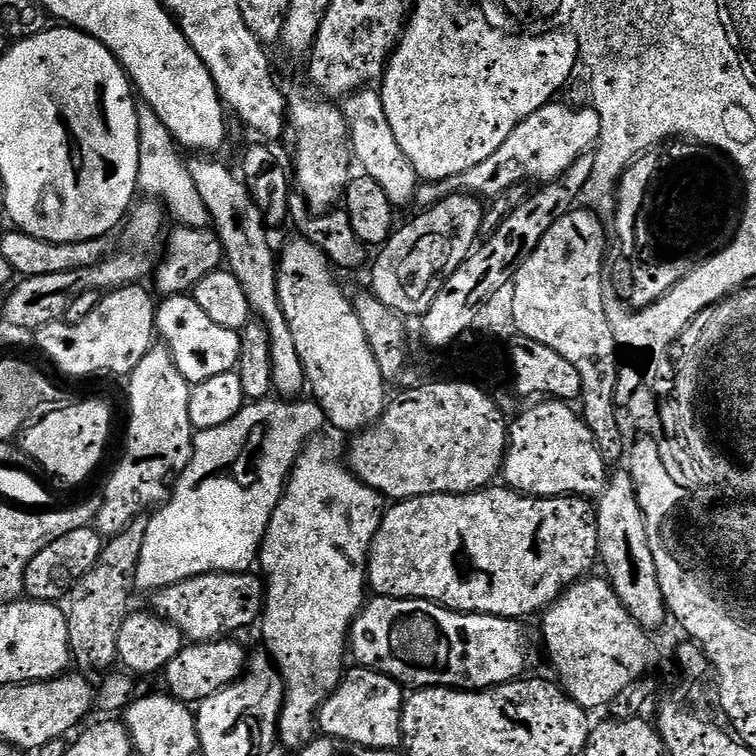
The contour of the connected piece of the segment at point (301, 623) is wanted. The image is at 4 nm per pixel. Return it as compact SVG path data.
M313 438L308 441L307 444L304 445L303 452L300 453L300 457L296 459L296 467L292 469L292 475L288 478L288 483L284 485L284 493L280 496L280 501L278 502L278 506L274 510L274 514L270 518L270 526L266 530L266 534L264 535L264 540L260 544L260 555L258 557L258 568L262 573L262 579L266 585L266 591L264 594L264 611L262 613L262 625L264 624L264 644L268 649L266 649L267 655L270 657L273 664L276 666L276 671L280 673L282 679L284 679L284 709L280 712L280 727L278 729L278 740L281 745L285 744L288 748L293 748L293 750L299 750L301 748L305 748L308 744L312 743L313 740L317 739L318 736L318 717L320 715L320 707L325 704L332 695L333 692L336 691L337 686L339 686L341 679L346 671L346 665L344 665L344 656L346 660L346 653L350 648L350 633L352 630L352 624L356 620L356 616L358 613L364 609L364 605L366 603L366 595L364 596L364 592L366 593L366 589L368 588L368 555L370 554L370 550L372 549L372 543L374 542L374 538L378 534L378 530L380 529L380 524L384 521L384 513L386 511L386 500L383 496L380 495L376 489L371 488L370 486L366 486L362 483L359 478L352 475L352 469L348 467L347 463L343 459L340 460L335 456L334 453L331 452L330 449L327 448L326 445L320 441L320 438Z

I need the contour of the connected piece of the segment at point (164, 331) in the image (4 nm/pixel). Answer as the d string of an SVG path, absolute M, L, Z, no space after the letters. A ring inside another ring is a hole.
M191 295L169 296L159 301L156 309L156 330L163 347L170 350L182 378L190 386L206 382L218 374L237 371L240 362L240 333L218 326L202 311Z

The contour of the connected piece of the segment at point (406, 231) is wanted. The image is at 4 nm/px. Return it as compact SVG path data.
M459 192L452 193L447 196L446 199L440 200L438 203L433 204L428 209L423 209L414 220L410 221L408 224L404 225L401 229L395 229L392 233L391 238L387 241L385 245L381 247L381 252L374 263L371 265L372 268L372 283L370 283L370 288L372 292L375 293L376 297L380 299L387 307L390 307L396 313L404 318L410 318L410 316L416 316L415 318L423 317L424 311L429 308L434 302L434 298L438 298L438 290L442 290L442 286L450 278L450 274L454 274L454 270L458 270L458 266L462 266L462 262L467 260L468 256L473 252L477 242L480 238L481 222L484 217L483 203L471 193Z

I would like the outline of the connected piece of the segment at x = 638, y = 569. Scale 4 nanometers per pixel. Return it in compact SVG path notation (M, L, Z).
M627 470L616 472L613 476L611 473L607 477L595 510L600 551L598 560L601 565L604 563L603 575L618 594L622 606L626 606L628 613L639 622L641 628L653 630L652 628L662 627L664 616L666 620L666 605L650 550L648 523L643 510L639 508L635 484Z

